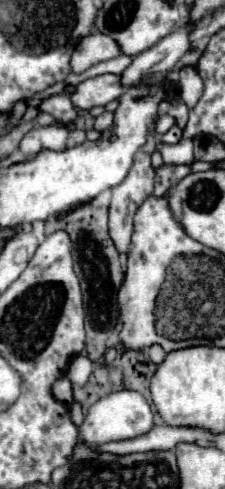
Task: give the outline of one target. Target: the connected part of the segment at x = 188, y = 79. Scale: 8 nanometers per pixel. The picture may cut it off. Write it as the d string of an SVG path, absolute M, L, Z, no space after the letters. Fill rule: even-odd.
M186 66L186 68L180 70L180 78L176 82L172 82L172 86L180 90L180 100L184 100L188 108L194 108L196 102L200 100L202 92L204 92L202 78L190 66Z

